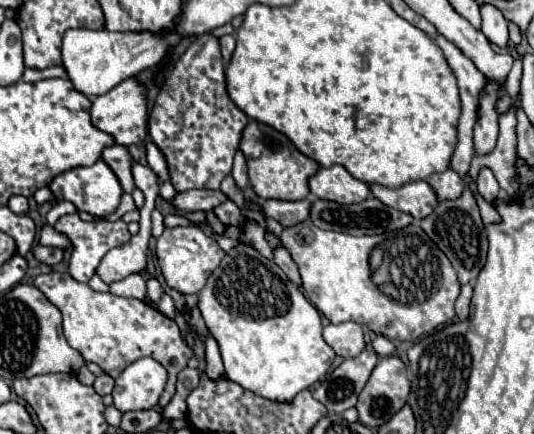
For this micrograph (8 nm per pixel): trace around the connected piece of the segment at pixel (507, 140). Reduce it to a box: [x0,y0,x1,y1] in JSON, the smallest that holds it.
[463,103,517,195]

